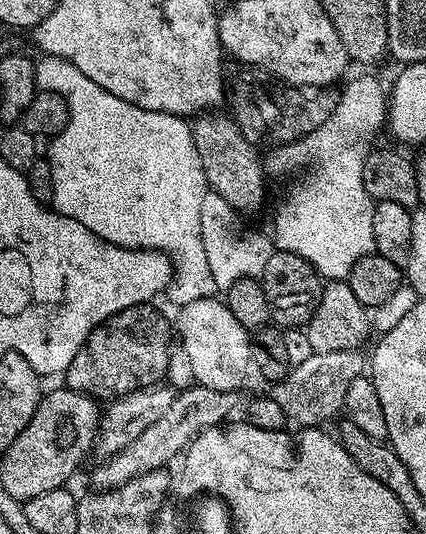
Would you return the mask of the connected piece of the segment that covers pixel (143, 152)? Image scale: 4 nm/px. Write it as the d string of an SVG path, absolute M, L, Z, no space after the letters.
M110 92L100 94L100 106L96 110L84 110L84 103L80 106L70 107L68 123L64 129L51 139L52 147L46 151L46 157L50 164L50 172L54 180L54 192L52 193L51 209L57 210L62 216L70 216L74 220L84 222L90 232L94 232L102 240L110 244L125 246L131 250L162 250L172 261L172 282L166 291L167 297L172 297L173 307L179 308L190 304L190 300L202 300L213 297L217 293L213 273L210 272L209 261L206 260L205 249L202 244L201 207L203 197L206 196L210 187L206 180L206 172L202 166L202 160L198 156L198 148L194 144L191 125L181 115L166 114L162 110L153 110L150 114L136 114L136 110L128 110L124 106L126 100L116 102L118 96L108 98Z

